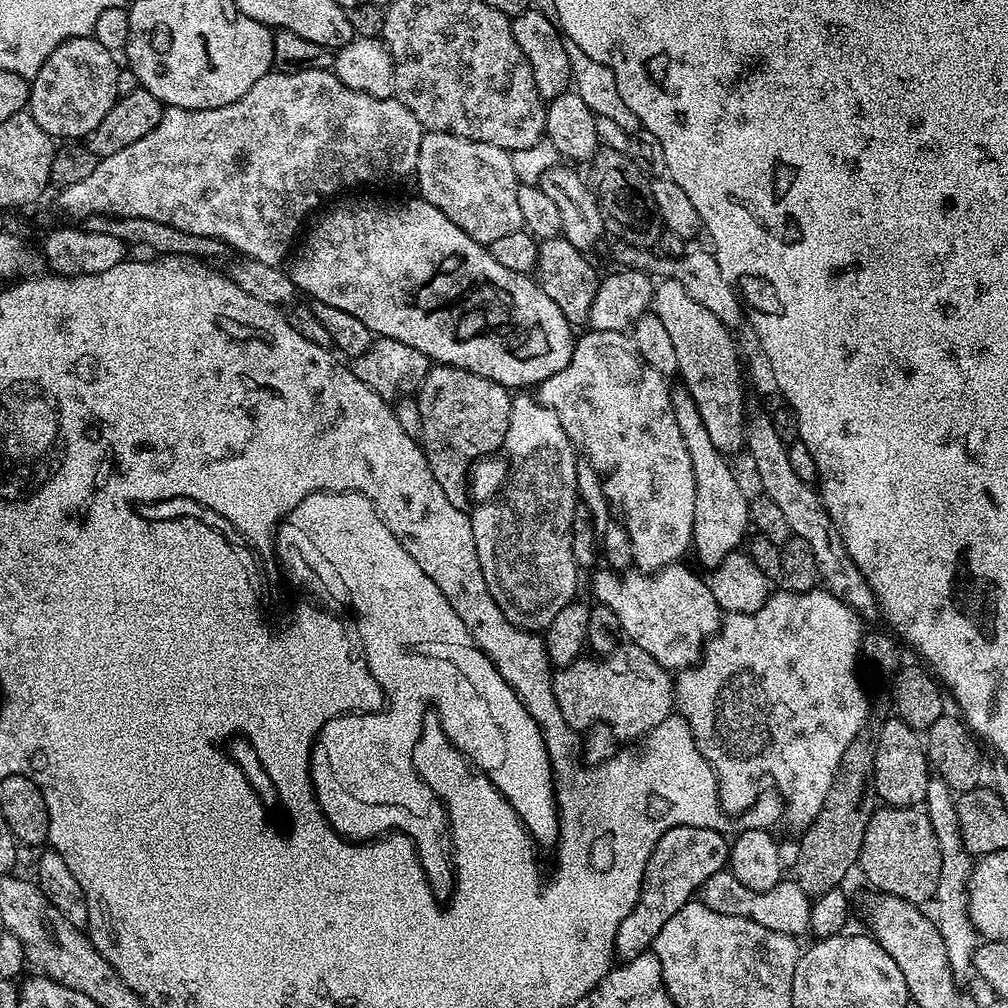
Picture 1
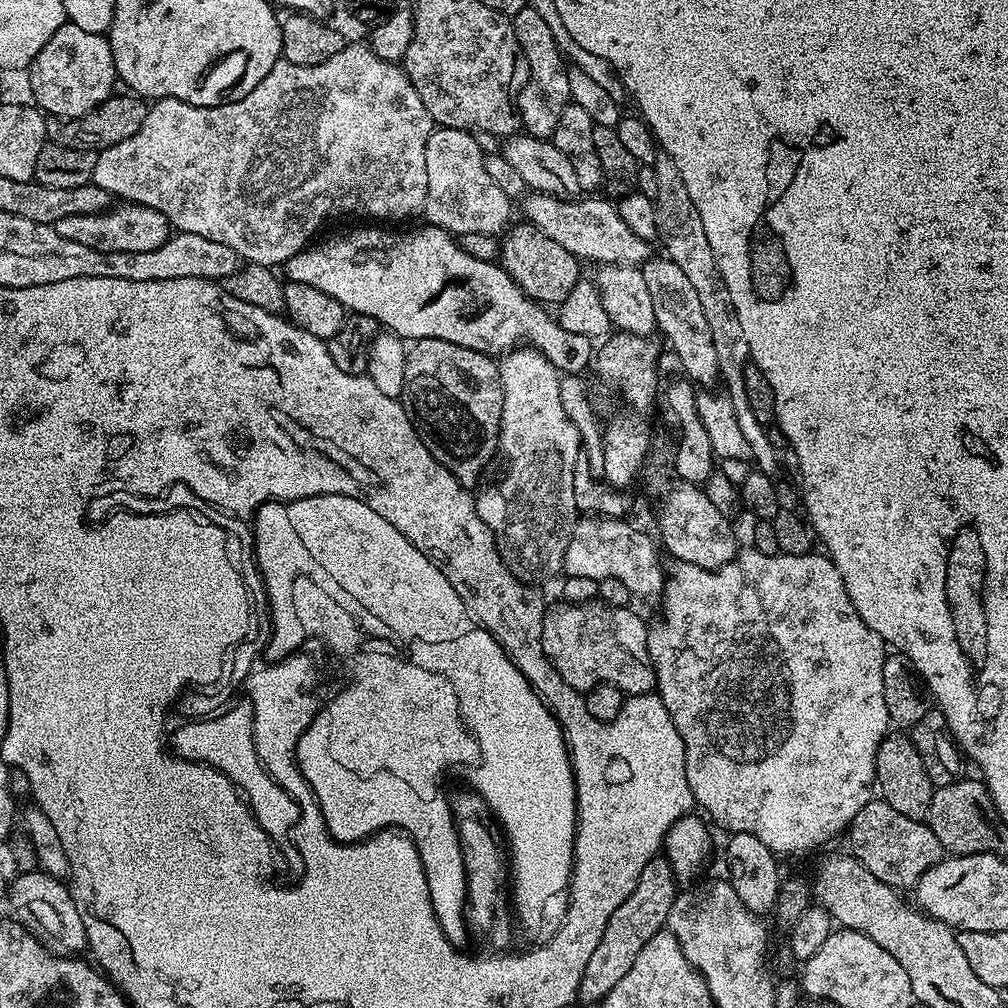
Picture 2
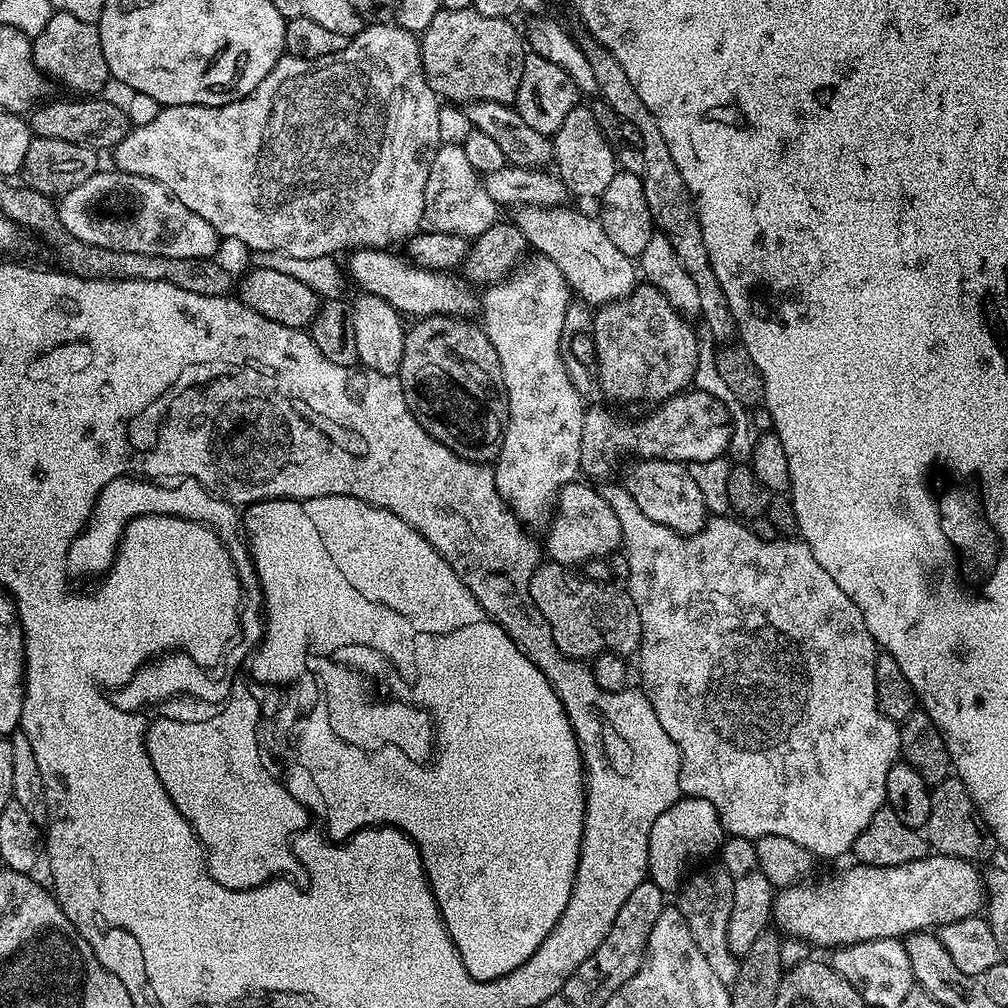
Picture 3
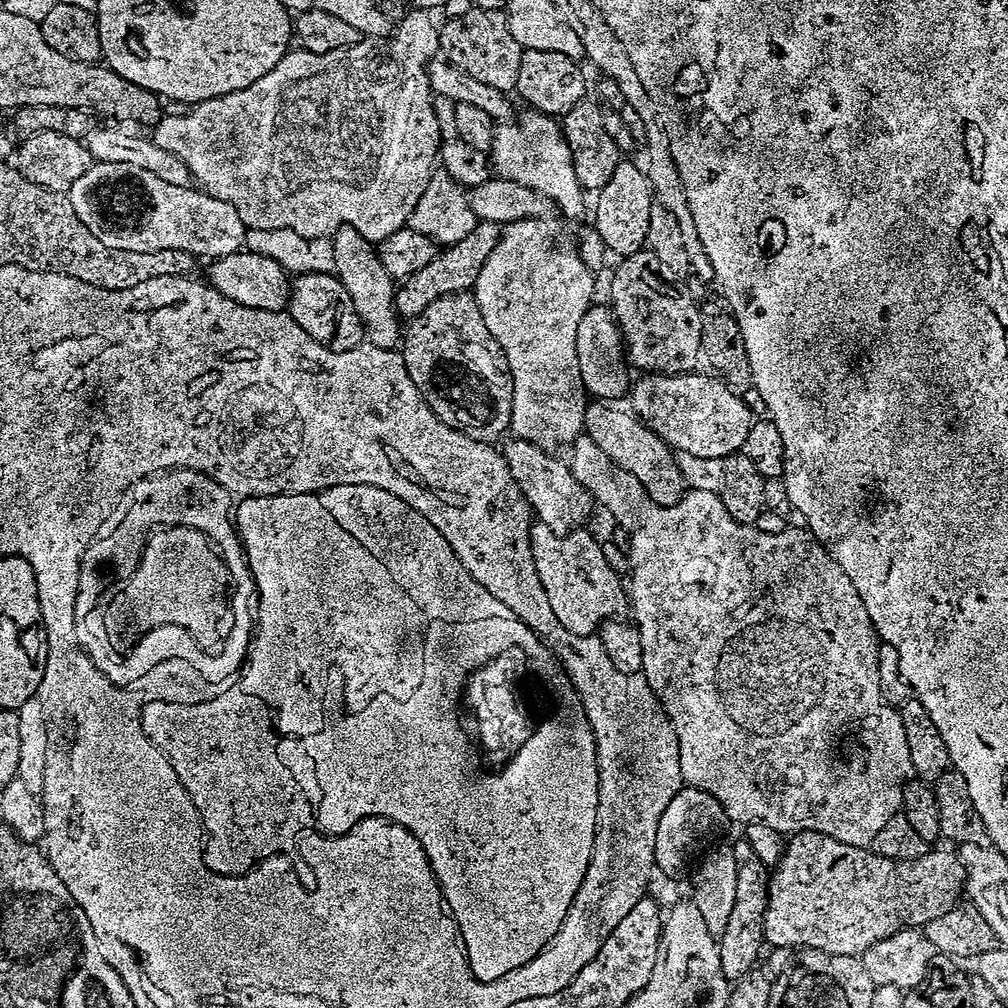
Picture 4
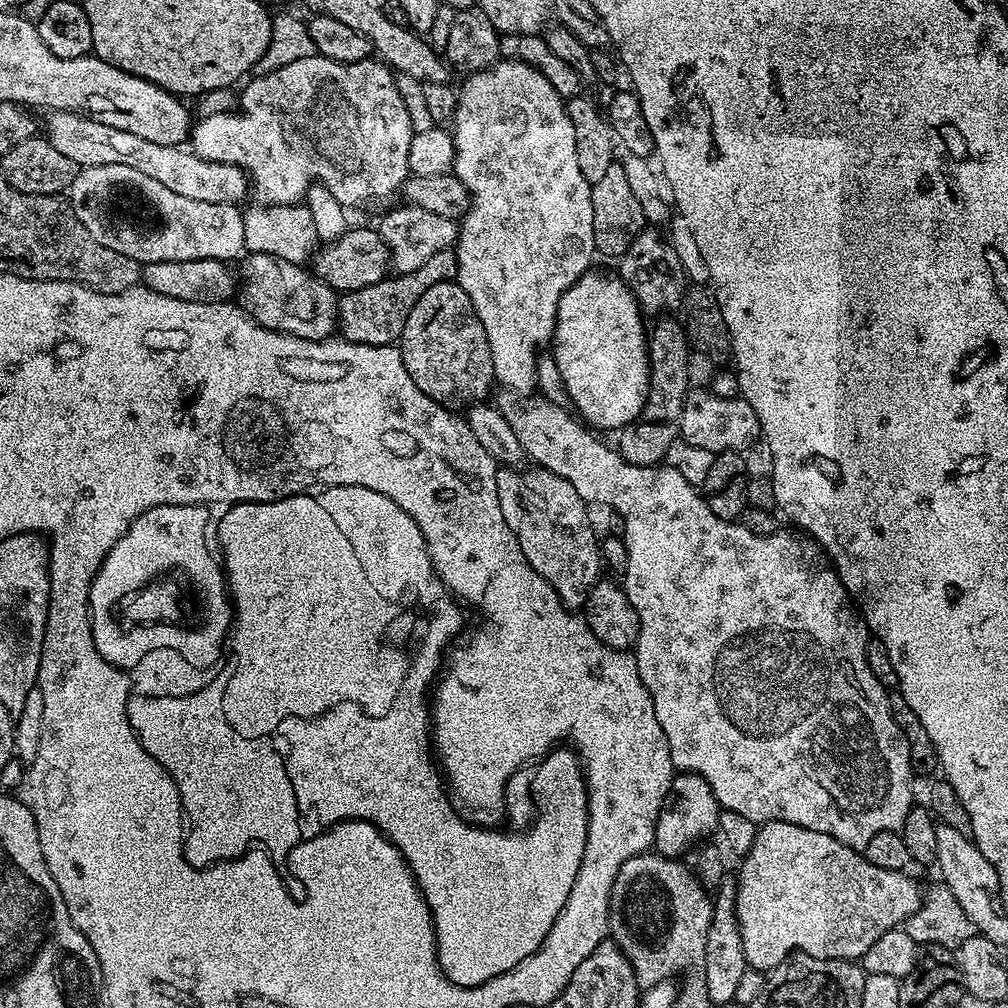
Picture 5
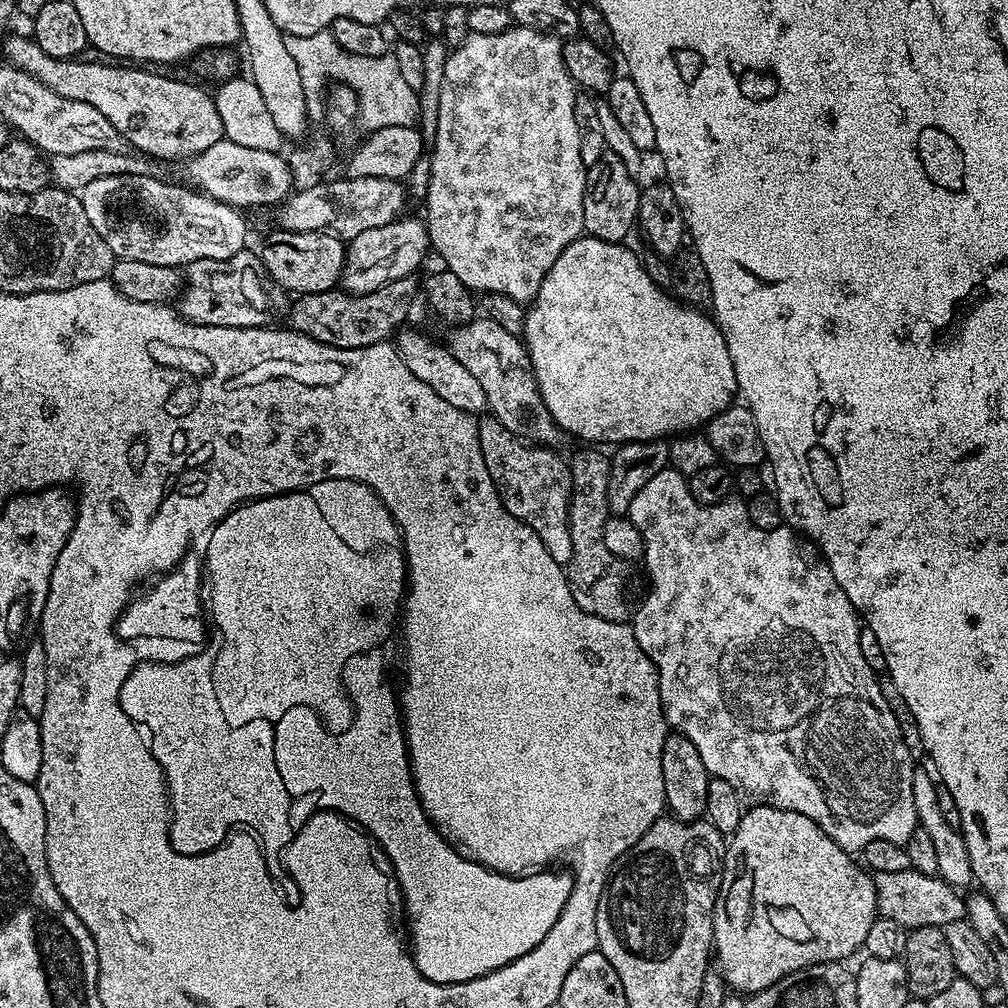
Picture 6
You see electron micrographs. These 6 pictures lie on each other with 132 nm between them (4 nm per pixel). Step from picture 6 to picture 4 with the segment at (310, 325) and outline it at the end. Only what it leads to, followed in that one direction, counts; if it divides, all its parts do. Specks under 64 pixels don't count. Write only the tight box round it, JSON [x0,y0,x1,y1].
[394,220,501,317]

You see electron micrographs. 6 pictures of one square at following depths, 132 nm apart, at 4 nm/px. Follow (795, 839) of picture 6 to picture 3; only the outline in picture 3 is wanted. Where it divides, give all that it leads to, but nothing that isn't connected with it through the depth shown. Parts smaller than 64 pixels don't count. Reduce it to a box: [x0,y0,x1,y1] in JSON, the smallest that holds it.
[772,854,986,950]

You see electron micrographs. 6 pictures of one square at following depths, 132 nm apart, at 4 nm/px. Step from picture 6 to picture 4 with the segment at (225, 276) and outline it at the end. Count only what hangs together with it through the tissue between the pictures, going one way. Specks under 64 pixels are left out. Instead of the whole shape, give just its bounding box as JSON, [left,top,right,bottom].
[286,272,358,353]

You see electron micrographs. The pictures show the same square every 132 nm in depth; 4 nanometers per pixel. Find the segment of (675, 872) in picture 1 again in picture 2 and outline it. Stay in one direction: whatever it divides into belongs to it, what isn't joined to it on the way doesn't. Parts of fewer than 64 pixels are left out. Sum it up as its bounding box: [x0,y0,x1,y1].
[578,854,677,1005]

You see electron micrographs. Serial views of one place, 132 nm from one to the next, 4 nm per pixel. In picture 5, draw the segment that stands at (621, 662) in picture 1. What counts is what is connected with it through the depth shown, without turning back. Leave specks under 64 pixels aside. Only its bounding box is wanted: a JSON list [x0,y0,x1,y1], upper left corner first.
[496,466,602,609]

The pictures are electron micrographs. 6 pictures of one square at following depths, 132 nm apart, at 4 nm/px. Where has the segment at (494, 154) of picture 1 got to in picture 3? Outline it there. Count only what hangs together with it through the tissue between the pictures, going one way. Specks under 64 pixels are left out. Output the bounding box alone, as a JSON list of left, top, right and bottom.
[424,143,498,238]

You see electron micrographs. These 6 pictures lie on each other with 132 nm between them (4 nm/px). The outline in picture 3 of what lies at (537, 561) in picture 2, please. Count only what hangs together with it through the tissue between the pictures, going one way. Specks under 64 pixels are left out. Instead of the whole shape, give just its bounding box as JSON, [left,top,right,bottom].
[482,254,586,530]

